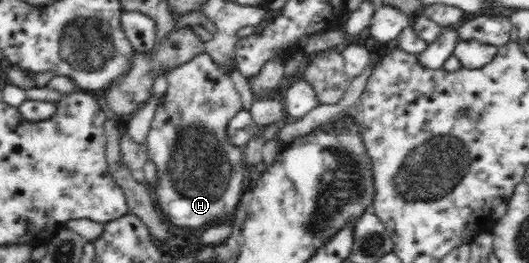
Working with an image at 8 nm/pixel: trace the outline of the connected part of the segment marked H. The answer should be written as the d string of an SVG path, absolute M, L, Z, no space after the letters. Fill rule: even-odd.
M206 52L173 68L166 77L168 81L166 102L156 107L145 138L149 158L158 166L160 176L154 194L170 223L176 224L176 227L200 231L230 221L235 206L239 206L245 191L242 186L244 169L247 167L245 156L242 156L242 148L236 148L230 142L226 132L230 118L234 118L236 113L242 110L242 98L232 83L229 71L220 68Z

